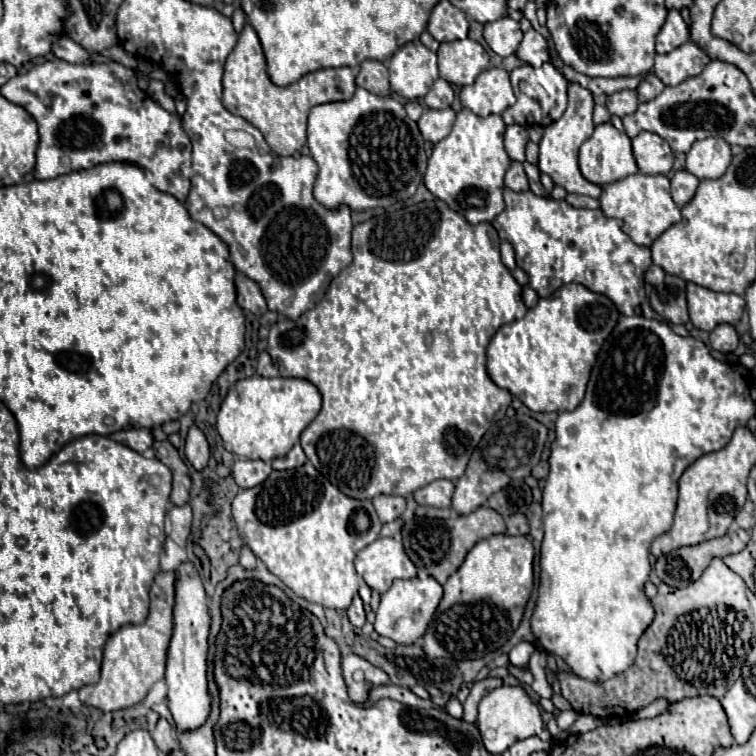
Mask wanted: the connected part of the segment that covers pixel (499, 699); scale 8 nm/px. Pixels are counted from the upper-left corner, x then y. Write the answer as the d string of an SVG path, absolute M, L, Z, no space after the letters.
M501 685L493 689L489 695L483 697L479 703L479 717L477 717L477 727L483 737L483 745L489 753L499 755L505 749L509 749L515 741L527 739L541 735L543 731L543 717L539 707L533 703L529 693L521 685Z

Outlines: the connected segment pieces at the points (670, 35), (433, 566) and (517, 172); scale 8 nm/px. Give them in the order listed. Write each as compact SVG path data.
M669 11L665 25L657 35L657 53L669 53L689 41L689 29L679 11Z
M483 505L469 515L453 515L449 519L427 519L427 517L415 517L415 515L407 517L403 525L403 545L411 561L417 565L417 569L427 571L431 577L435 577L443 585L447 577L459 569L469 549L477 541L487 539L495 533L505 533L505 521L491 507Z
M511 161L507 173L505 173L505 185L509 189L515 189L515 191L523 191L523 189L529 189L529 183L527 183L527 175L523 171L523 165L517 163L517 161Z

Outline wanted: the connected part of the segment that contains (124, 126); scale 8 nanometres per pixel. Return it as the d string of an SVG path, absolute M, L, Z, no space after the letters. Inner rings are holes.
M45 61L33 65L29 71L19 73L7 85L1 87L1 93L15 105L21 105L39 127L39 145L37 145L37 165L35 179L53 179L63 173L91 169L99 163L125 161L139 165L153 173L155 187L159 191L171 193L179 201L187 199L191 189L191 141L183 131L181 115L165 111L155 99L145 95L137 87L137 73L119 63L67 63L67 61Z

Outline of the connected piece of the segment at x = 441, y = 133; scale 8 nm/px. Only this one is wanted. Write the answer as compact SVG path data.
M447 107L447 109L427 109L419 119L419 131L421 131L423 139L431 141L433 145L439 143L451 131L455 115L457 113L451 107Z

